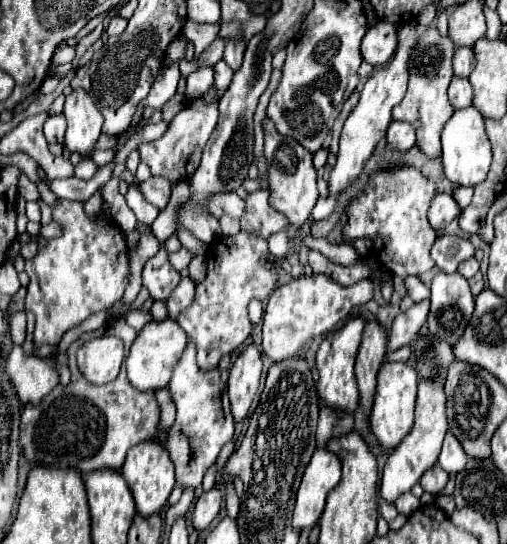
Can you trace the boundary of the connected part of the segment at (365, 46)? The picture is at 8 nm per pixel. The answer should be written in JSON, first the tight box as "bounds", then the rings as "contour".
{"bounds":[362,21,396,65],"contour":[[[386,21],[372,25],[362,39],[362,57],[370,65],[384,65],[396,51],[396,27]]]}

